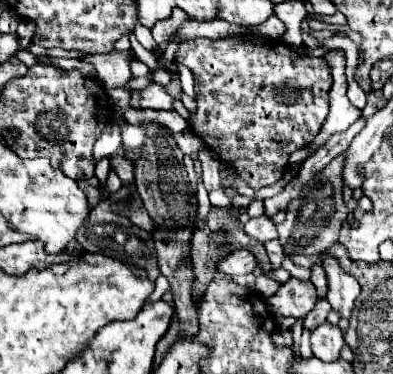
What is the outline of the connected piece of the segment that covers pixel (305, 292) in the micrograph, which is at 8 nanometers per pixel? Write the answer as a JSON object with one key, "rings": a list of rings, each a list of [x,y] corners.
{"rings":[[[289,279],[279,287],[279,291],[271,297],[267,297],[269,311],[273,315],[281,317],[295,317],[303,319],[317,303],[315,285],[311,281],[299,281]]]}

